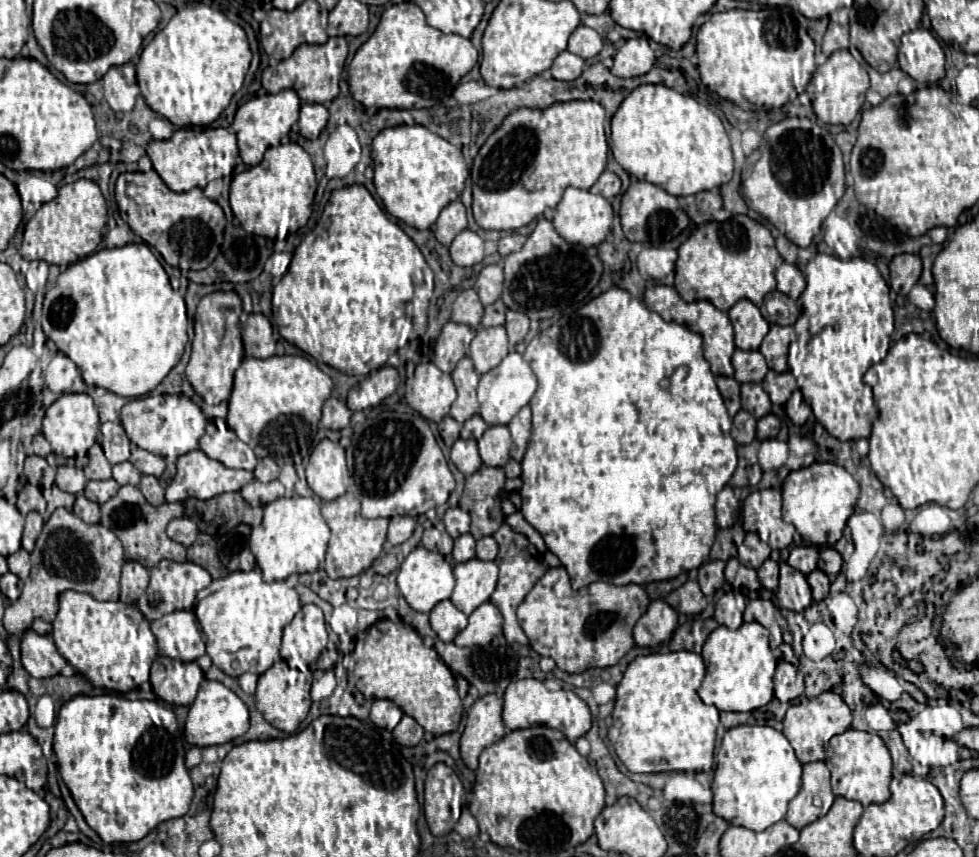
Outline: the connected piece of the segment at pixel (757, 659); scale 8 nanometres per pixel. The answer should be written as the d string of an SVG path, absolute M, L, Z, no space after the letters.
M745 622L737 630L719 626L707 638L701 652L707 674L699 688L699 698L719 710L749 712L765 706L773 698L773 672L775 656L769 648L769 630L757 622Z

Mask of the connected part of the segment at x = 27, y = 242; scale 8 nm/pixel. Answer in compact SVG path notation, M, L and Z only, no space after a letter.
M75 180L59 188L59 196L43 204L25 224L21 256L25 260L47 260L49 264L67 266L93 254L103 240L101 230L107 224L107 204L99 186L91 180Z

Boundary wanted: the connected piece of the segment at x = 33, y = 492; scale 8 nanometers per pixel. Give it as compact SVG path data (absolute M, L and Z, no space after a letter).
M25 484L25 488L19 492L19 500L17 500L17 508L21 514L27 514L31 510L43 514L46 510L47 503L41 490L37 486L31 486L31 484Z

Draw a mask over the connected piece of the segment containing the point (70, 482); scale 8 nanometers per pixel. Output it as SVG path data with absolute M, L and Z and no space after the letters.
M61 466L61 468L57 468L55 484L57 484L63 492L79 494L79 492L83 492L83 488L85 488L85 484L87 484L87 478L85 478L85 474L83 474L81 468Z

